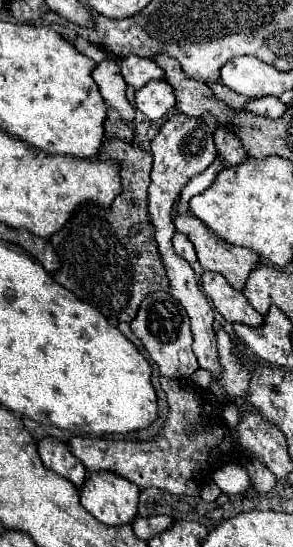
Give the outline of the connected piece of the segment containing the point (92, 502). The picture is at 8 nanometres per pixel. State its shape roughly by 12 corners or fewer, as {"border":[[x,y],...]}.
{"border":[[89,474],[81,504],[105,526],[137,516],[139,488]]}

